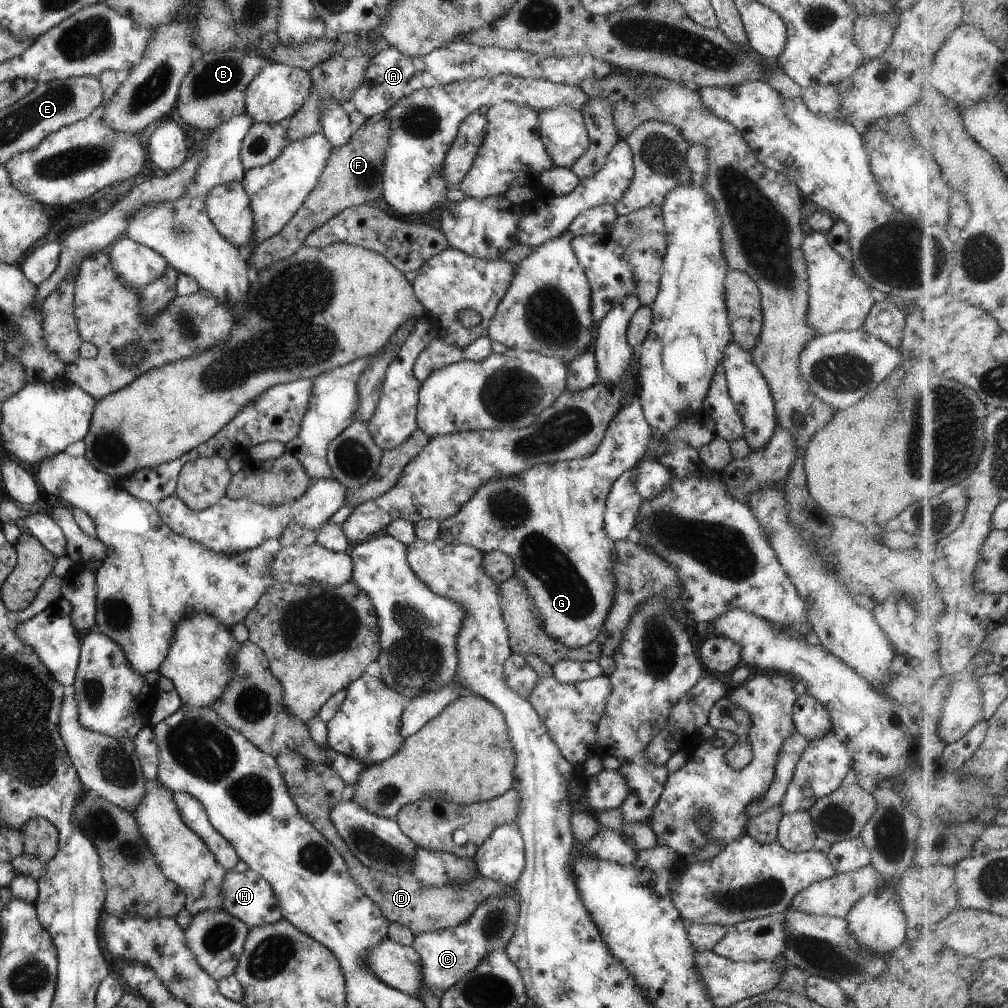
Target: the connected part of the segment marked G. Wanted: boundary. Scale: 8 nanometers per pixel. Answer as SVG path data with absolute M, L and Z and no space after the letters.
M636 396L632 397L631 401L622 406L621 409L614 415L614 418L609 422L604 438L596 449L595 453L582 458L570 459L569 461L556 461L550 464L539 464L529 468L523 473L518 473L514 477L499 477L498 479L489 480L485 485L482 485L474 496L462 508L452 516L445 518L439 525L439 537L447 543L455 545L468 545L469 547L477 548L483 553L492 551L500 551L513 558L516 570L514 576L523 580L527 594L531 598L533 605L537 608L537 617L541 620L541 627L547 632L548 636L565 644L568 648L580 648L589 642L592 642L598 633L602 630L604 621L608 616L610 607L612 606L615 590L616 579L613 575L614 560L613 552L616 542L612 540L605 531L603 516L605 513L605 502L608 498L612 483L623 473L631 468L635 468L640 461L645 458L646 449L650 439L653 438L651 426L644 416L641 399Z

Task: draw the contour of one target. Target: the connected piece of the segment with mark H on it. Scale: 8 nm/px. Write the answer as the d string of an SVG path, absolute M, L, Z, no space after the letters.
M250 868L244 872L228 871L219 890L223 894L223 910L251 927L272 924L283 917L270 883Z

